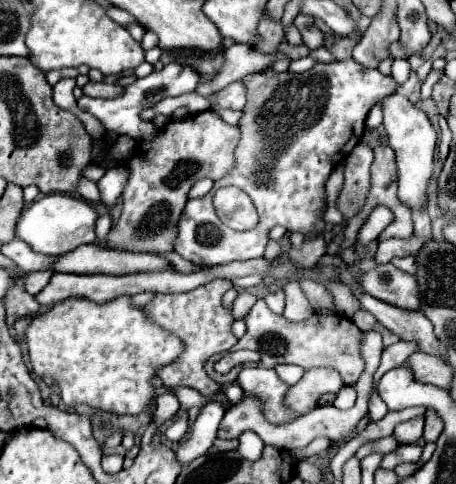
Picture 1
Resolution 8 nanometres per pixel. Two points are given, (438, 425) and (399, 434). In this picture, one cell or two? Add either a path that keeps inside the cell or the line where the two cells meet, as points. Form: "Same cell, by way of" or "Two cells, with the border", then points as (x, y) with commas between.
Two cells, with the border (421, 438), (423, 436), (423, 429), (425, 426), (425, 415)

